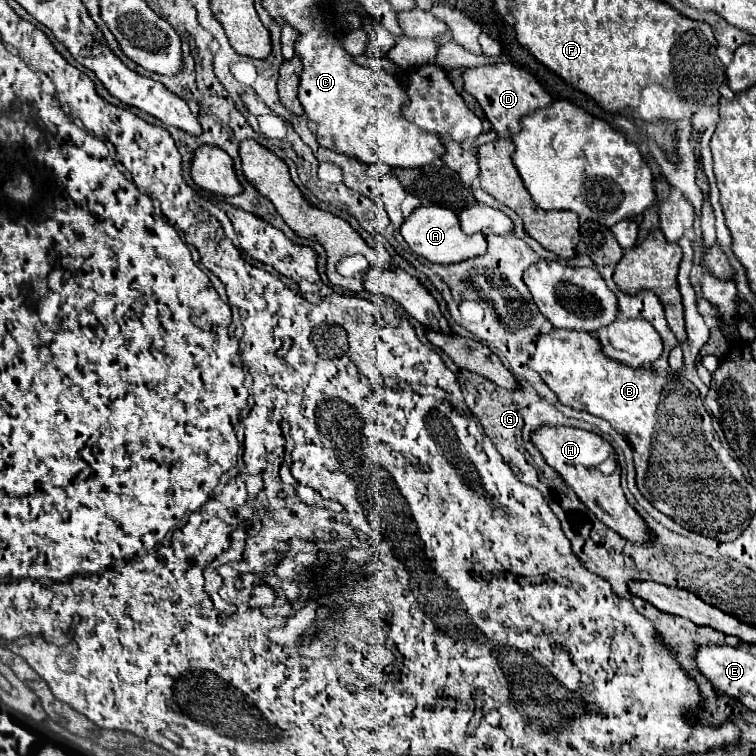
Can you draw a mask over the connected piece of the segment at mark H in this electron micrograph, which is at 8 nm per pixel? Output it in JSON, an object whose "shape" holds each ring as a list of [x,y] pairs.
{"shape":[[[544,426],[532,434],[532,442],[542,452],[544,460],[564,478],[564,482],[576,492],[576,496],[614,532],[618,532],[622,538],[630,540],[632,544],[648,544],[656,534],[652,528],[642,520],[642,516],[628,504],[622,486],[620,486],[620,470],[616,470],[610,476],[600,474],[594,464],[604,462],[610,454],[614,454],[614,448],[608,440],[594,432],[568,428],[568,426]]]}

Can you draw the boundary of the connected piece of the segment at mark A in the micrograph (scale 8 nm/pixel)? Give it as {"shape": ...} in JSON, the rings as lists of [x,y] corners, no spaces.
{"shape":[[[420,206],[416,208],[402,224],[400,234],[408,242],[410,250],[420,254],[422,258],[434,262],[434,264],[454,264],[468,258],[484,256],[486,252],[486,238],[482,234],[466,236],[460,228],[460,220],[454,212],[440,206]]]}

